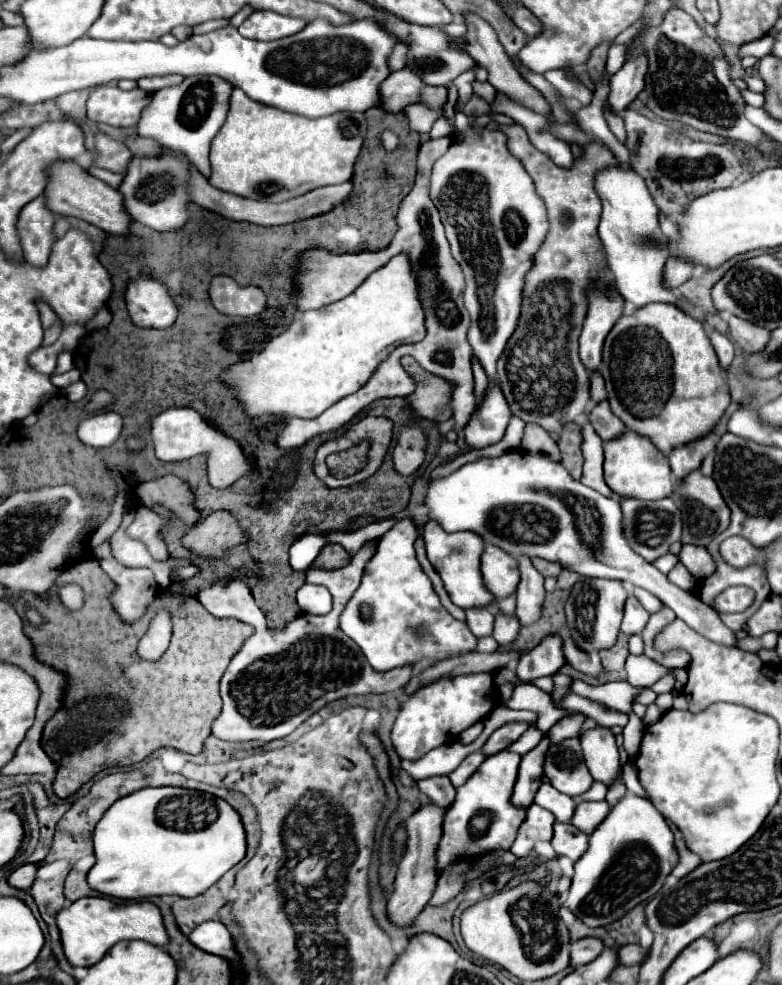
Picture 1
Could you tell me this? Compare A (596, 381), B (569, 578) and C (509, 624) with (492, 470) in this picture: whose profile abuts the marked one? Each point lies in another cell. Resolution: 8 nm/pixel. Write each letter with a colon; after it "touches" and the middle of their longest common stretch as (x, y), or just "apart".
A: apart
B: touches (573, 571)
C: apart

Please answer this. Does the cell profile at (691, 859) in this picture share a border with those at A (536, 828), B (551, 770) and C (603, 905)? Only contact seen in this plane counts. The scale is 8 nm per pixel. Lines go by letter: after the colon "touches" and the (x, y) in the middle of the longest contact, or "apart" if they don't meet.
A: apart
B: apart
C: touches (674, 845)

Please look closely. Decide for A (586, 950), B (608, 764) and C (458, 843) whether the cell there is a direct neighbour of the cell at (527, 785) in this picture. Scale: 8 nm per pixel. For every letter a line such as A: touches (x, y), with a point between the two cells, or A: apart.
A: apart
B: apart
C: touches (513, 787)

